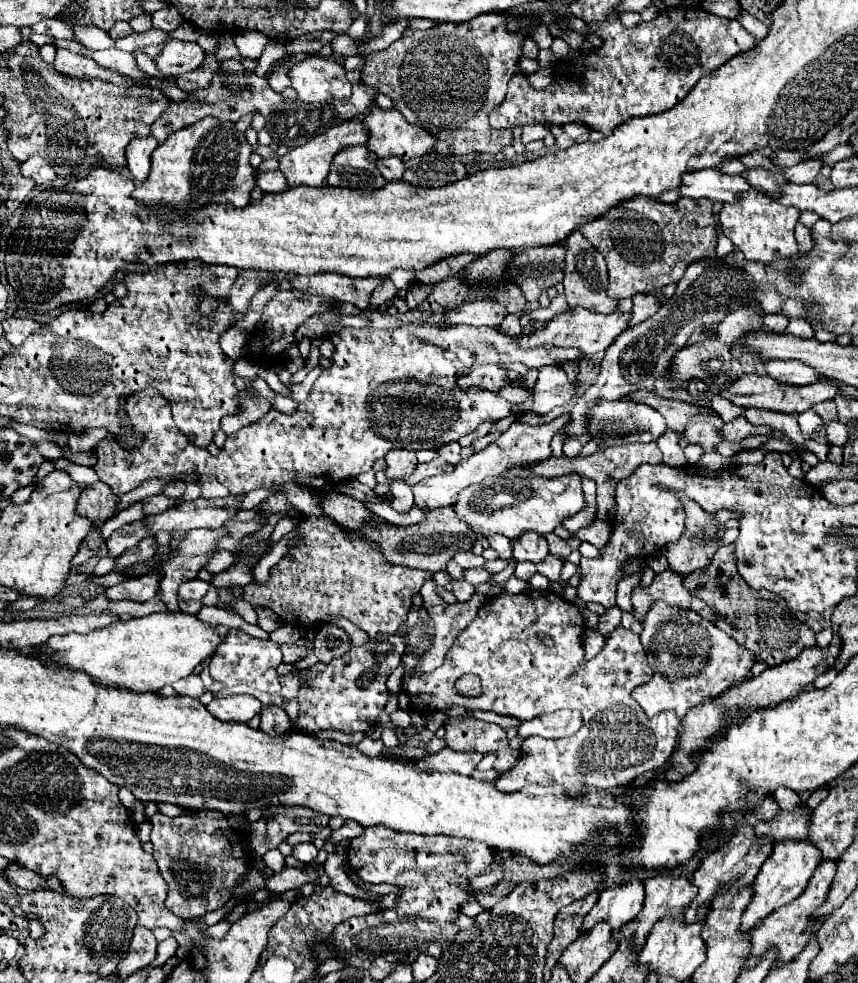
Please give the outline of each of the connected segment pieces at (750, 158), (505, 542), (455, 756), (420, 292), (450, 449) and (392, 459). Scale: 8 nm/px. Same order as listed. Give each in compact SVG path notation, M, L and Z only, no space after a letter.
M763 149L761 151L755 151L751 155L745 155L741 161L743 161L745 167L765 167L765 169L773 169L773 163L771 163L771 159L765 157L765 151Z
M495 535L495 537L487 537L491 543L491 547L499 553L499 557L501 559L505 559L505 561L511 561L513 559L513 555L511 555L511 547L509 547L509 539L505 537L505 535Z
M445 747L443 751L435 755L427 755L417 761L417 765L425 773L443 773L443 771L453 771L459 775L471 775L475 771L475 751L453 751Z
M419 281L417 283L411 283L411 287L407 289L407 297L405 297L409 309L413 309L417 303L421 303L427 297L427 293L429 293L431 287L433 285L425 285L425 283L419 283Z
M457 441L447 443L447 445L441 445L441 447L439 447L439 449L435 449L435 451L437 451L437 455L439 455L439 457L447 459L451 465L457 465L457 463L461 461L461 455L459 455L461 447L459 447L459 443L457 443Z
M393 449L391 453L385 455L385 459L387 459L385 473L387 473L387 477L395 477L395 479L405 477L417 465L417 457L409 449Z

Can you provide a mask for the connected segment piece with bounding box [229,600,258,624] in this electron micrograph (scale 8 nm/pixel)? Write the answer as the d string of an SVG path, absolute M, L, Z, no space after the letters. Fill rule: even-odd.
M238 600L233 604L229 604L246 622L257 624L257 613L252 605L244 600Z

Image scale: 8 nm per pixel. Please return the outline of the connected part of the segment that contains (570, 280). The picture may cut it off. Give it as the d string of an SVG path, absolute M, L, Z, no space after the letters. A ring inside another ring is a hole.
M571 233L571 237L567 237L565 241L567 245L567 255L565 255L565 279L563 279L563 285L565 285L565 297L567 297L567 303L569 303L569 309L575 309L575 307L583 307L587 311L593 311L593 313L613 313L619 305L617 299L609 299L607 295L607 285L609 285L609 277L607 277L607 265L605 265L605 259L603 255L589 245L589 241L579 233Z

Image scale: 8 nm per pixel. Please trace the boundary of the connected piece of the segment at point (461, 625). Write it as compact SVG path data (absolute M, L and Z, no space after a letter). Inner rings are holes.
M427 581L421 589L421 597L423 597L423 607L425 611L431 615L431 619L435 621L435 641L431 645L429 651L425 651L417 665L413 667L413 671L417 673L429 673L437 667L443 665L445 653L451 649L453 641L457 639L457 635L475 619L477 609L481 607L481 603L485 601L483 595L475 593L471 597L471 601L467 603L455 603L455 605L447 605L437 593L435 593L435 581Z

